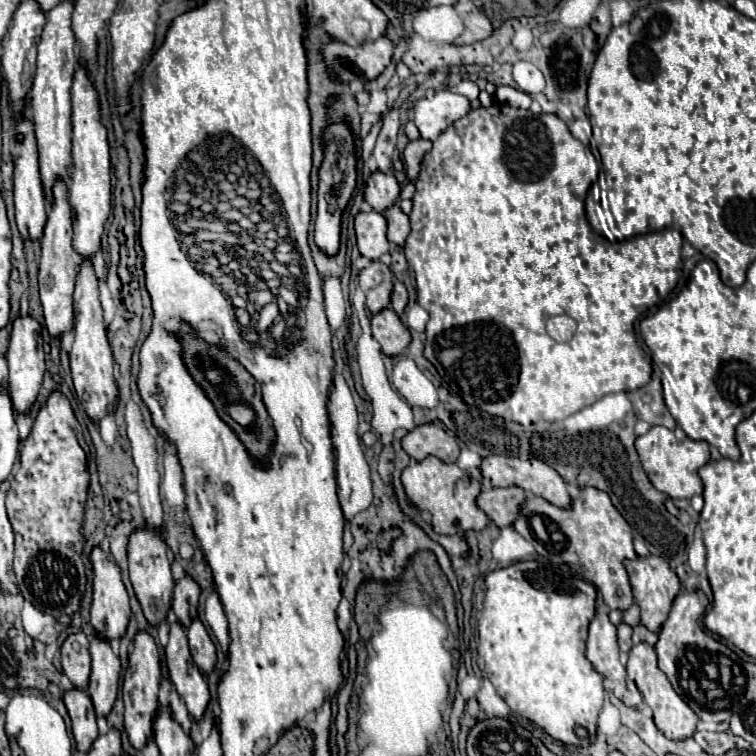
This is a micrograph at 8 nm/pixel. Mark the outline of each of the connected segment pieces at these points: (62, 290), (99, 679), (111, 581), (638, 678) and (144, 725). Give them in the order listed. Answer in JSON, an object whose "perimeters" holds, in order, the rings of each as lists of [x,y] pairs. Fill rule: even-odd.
{"perimeters":[[[[60,178],[52,186],[52,204],[48,208],[48,220],[44,224],[44,232],[40,238],[40,262],[38,262],[38,284],[40,284],[40,300],[44,308],[44,320],[48,332],[54,338],[60,338],[68,328],[72,328],[72,292],[76,278],[76,252],[72,248],[72,208],[68,202],[66,180]]],[[[96,632],[90,640],[90,656],[92,656],[92,672],[88,692],[94,702],[94,710],[98,716],[106,716],[118,694],[120,680],[120,658],[112,652],[110,644],[104,640],[96,640]]],[[[94,546],[90,554],[90,562],[92,562],[92,572],[94,572],[94,580],[92,580],[94,596],[92,596],[92,610],[90,610],[92,620],[90,622],[100,636],[104,636],[106,640],[112,640],[126,632],[126,626],[130,620],[130,598],[122,582],[120,566],[116,564],[116,560],[112,558],[108,550],[104,550],[102,546]]],[[[640,642],[636,644],[630,654],[628,654],[628,664],[626,664],[626,670],[628,670],[628,676],[636,682],[638,690],[642,692],[644,696],[644,702],[650,706],[652,714],[654,714],[654,722],[656,726],[668,736],[668,738],[690,738],[694,732],[696,732],[696,722],[698,722],[698,716],[692,712],[692,708],[674,692],[672,684],[668,682],[666,674],[656,666],[656,654],[654,654],[654,648],[648,644],[648,642]]],[[[136,632],[134,646],[130,652],[130,664],[124,674],[124,684],[122,684],[122,698],[124,698],[124,724],[128,738],[134,748],[142,748],[148,738],[152,736],[152,720],[158,710],[158,686],[160,686],[160,654],[158,646],[152,638],[150,632]]]]}

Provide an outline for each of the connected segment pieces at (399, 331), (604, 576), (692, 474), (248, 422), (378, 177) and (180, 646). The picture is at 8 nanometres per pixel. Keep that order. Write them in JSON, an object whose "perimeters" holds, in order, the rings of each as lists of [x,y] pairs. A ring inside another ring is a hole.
{"perimeters":[[[[384,308],[378,314],[372,314],[370,326],[372,326],[372,336],[380,342],[382,352],[386,356],[398,356],[408,348],[410,332],[400,322],[398,314],[392,312],[392,308]]],[[[580,488],[580,496],[572,498],[572,504],[568,508],[558,508],[540,496],[528,496],[522,502],[518,518],[512,526],[518,534],[522,534],[536,548],[536,552],[540,556],[544,556],[556,564],[566,562],[584,580],[592,582],[602,592],[606,606],[626,610],[632,604],[632,590],[630,590],[628,574],[626,574],[624,564],[622,564],[624,558],[636,558],[636,552],[632,548],[632,528],[620,516],[620,512],[614,508],[614,504],[606,492],[602,492],[598,488]]],[[[652,426],[644,436],[636,438],[636,450],[650,482],[660,492],[668,494],[670,498],[692,498],[694,494],[702,494],[702,480],[698,476],[698,468],[710,460],[708,442],[692,438],[678,440],[672,430],[664,426]]],[[[236,404],[236,406],[230,406],[228,412],[230,412],[230,416],[232,416],[236,422],[240,422],[240,424],[246,426],[246,428],[254,424],[254,410],[252,410],[248,404]]],[[[384,172],[370,174],[366,188],[364,188],[364,200],[376,212],[384,212],[392,204],[396,204],[398,194],[400,194],[400,186],[398,186],[394,174],[384,174]]],[[[178,620],[170,626],[170,642],[166,646],[166,664],[168,664],[168,676],[172,684],[176,686],[178,694],[184,698],[190,716],[200,720],[210,700],[210,694],[208,694],[204,674],[200,672],[200,668],[196,668],[190,656],[186,628]]]]}

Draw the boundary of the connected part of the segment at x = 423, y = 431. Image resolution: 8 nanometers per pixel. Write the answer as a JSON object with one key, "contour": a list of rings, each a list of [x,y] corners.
{"contour":[[[422,424],[408,432],[402,440],[402,448],[414,460],[424,460],[426,456],[436,456],[442,462],[456,462],[460,454],[458,442],[448,436],[440,426]]]}

